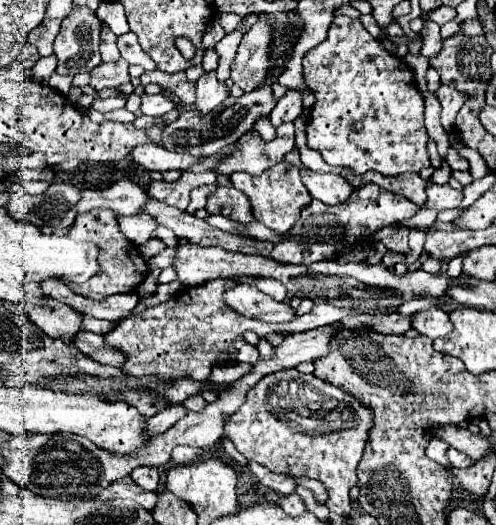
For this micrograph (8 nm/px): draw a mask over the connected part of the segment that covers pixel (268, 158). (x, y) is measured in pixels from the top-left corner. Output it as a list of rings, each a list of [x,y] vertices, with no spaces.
[[[284,123],[276,129],[276,133],[276,139],[268,143],[264,143],[262,137],[250,137],[250,141],[242,141],[242,145],[238,145],[238,149],[230,157],[222,159],[216,173],[232,175],[236,171],[244,171],[250,175],[258,175],[280,163],[286,153],[296,149],[294,125]]]

